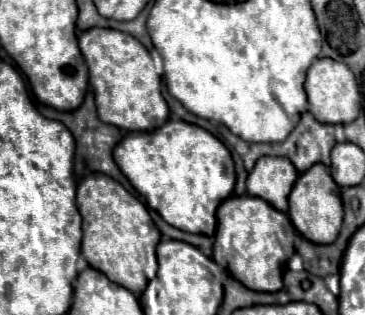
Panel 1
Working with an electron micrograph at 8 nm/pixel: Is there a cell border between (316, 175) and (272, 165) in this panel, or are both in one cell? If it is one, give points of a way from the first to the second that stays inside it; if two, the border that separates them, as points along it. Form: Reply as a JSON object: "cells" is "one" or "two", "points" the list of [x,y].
{"cells":"two","points":[[288,213],[288,197],[300,173]]}

